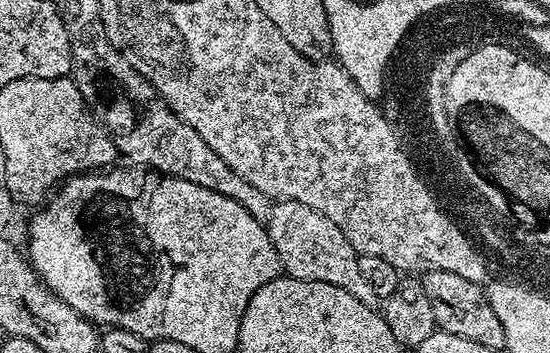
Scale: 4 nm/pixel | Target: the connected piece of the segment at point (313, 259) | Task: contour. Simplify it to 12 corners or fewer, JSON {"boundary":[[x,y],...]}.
{"boundary":[[294,200],[267,231],[287,277],[375,303],[342,228]]}

